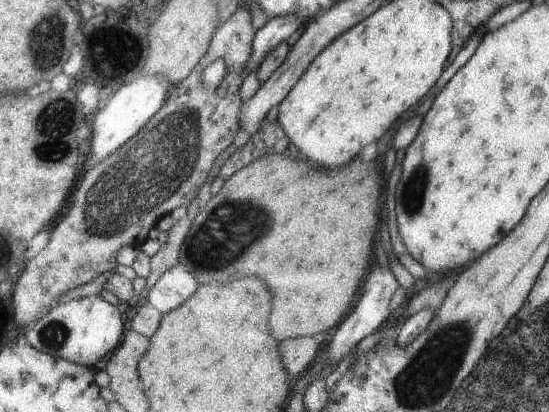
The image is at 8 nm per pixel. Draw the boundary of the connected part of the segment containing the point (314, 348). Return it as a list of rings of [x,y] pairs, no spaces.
[[[295,338],[285,340],[281,344],[281,352],[285,356],[285,366],[293,376],[303,375],[313,364],[313,360],[319,356],[319,350],[323,349],[325,343],[320,338]]]

